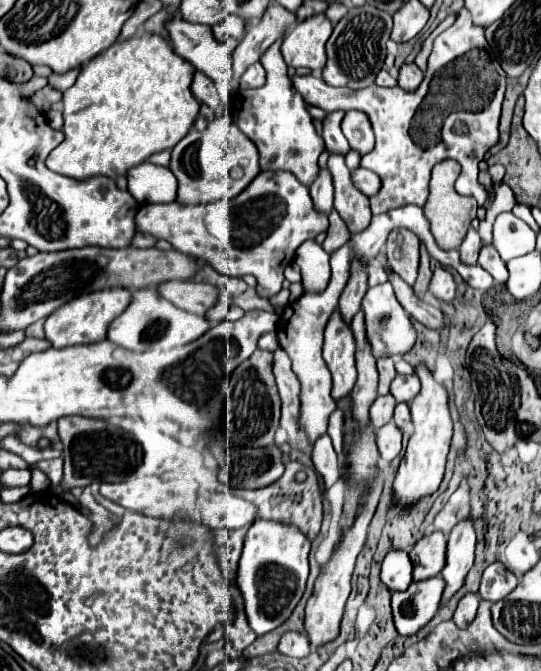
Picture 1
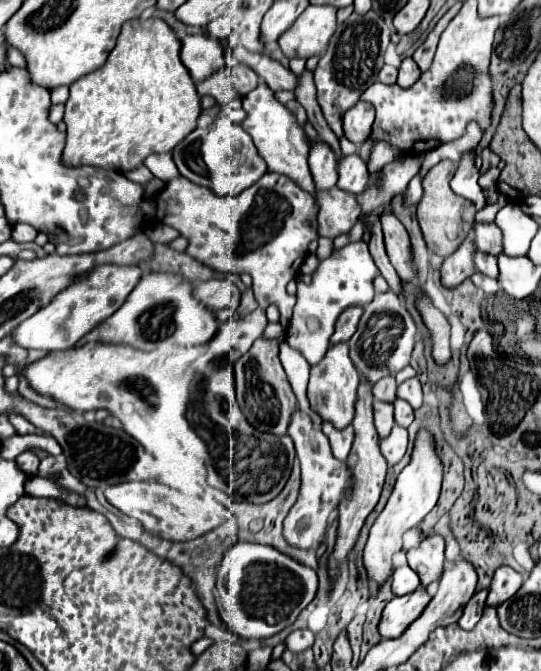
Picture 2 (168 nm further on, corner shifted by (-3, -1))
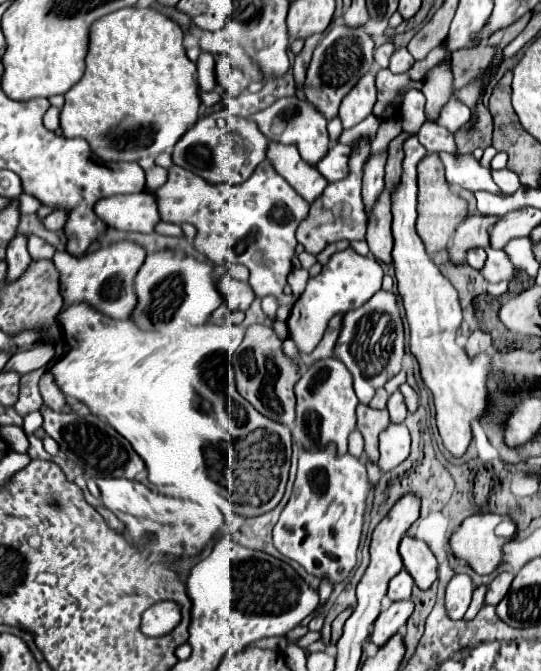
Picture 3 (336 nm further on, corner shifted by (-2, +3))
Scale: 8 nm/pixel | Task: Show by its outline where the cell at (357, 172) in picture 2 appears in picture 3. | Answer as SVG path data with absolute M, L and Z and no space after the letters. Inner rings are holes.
M335 144L329 148L329 152L317 162L317 170L329 180L341 180L345 176L345 152L349 152L349 146Z

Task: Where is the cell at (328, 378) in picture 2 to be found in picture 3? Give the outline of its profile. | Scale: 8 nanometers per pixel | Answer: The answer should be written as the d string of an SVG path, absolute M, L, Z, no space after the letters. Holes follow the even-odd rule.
M319 360L313 364L295 384L295 426L291 430L293 440L309 452L323 450L327 444L337 446L337 454L347 452L347 436L355 430L355 408L357 396L353 392L353 378L349 370L337 360Z

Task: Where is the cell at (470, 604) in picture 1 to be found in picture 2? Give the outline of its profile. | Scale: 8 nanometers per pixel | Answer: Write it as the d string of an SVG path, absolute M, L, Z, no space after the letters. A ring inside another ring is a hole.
M480 590L480 592L476 592L476 594L470 598L470 602L464 606L464 612L462 612L460 620L458 620L458 626L460 626L460 628L472 630L472 628L476 626L476 622L478 622L480 616L482 616L482 610L484 610L484 606L486 606L486 594L488 594L488 590Z

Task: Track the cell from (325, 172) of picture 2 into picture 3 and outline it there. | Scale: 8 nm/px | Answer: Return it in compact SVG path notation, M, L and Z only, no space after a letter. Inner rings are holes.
M291 96L291 98L279 98L275 100L269 108L257 112L251 116L259 130L269 138L269 140L275 140L279 144L293 144L297 146L301 158L309 164L317 164L317 160L321 160L321 156L325 156L325 152L329 150L329 134L327 134L327 120L325 116L311 104L307 102L305 98L297 98L297 96Z

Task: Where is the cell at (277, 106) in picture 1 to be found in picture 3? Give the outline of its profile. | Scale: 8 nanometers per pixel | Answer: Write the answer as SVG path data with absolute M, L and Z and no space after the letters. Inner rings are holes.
M271 142L269 150L267 150L267 158L273 162L275 170L289 182L289 186L303 196L309 204L313 200L317 200L317 196L321 196L321 192L325 190L325 186L329 184L315 166L307 164L297 148L293 146L285 146L285 144L277 144Z

